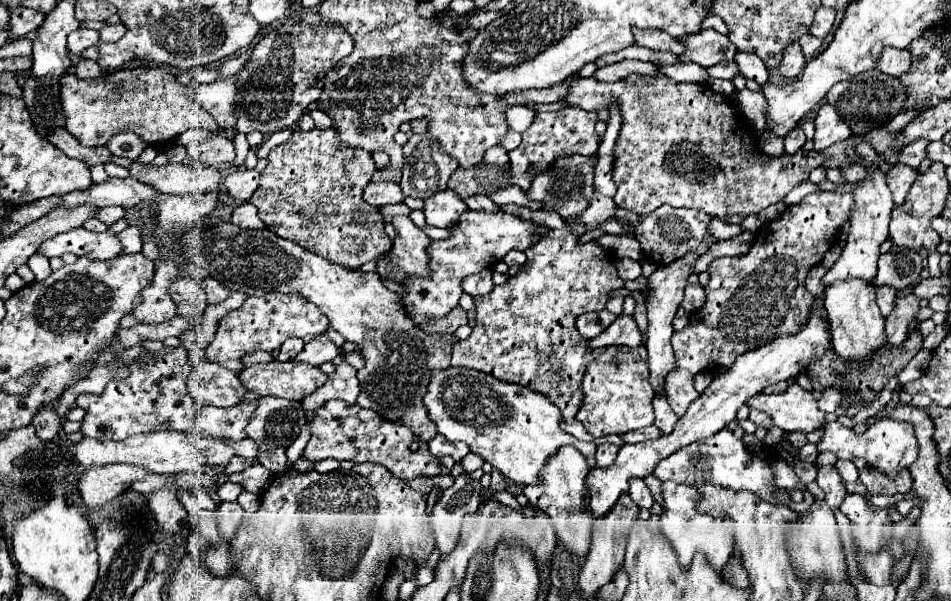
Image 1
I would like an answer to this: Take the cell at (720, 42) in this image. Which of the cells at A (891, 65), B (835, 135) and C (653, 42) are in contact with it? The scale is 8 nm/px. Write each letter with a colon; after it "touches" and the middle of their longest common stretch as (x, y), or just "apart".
A: apart
B: apart
C: touches (683, 46)

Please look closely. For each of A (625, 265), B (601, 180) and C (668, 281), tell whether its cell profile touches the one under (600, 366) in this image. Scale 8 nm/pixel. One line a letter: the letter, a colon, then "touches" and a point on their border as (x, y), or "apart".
A: apart
B: touches (584, 396)
C: touches (647, 370)

